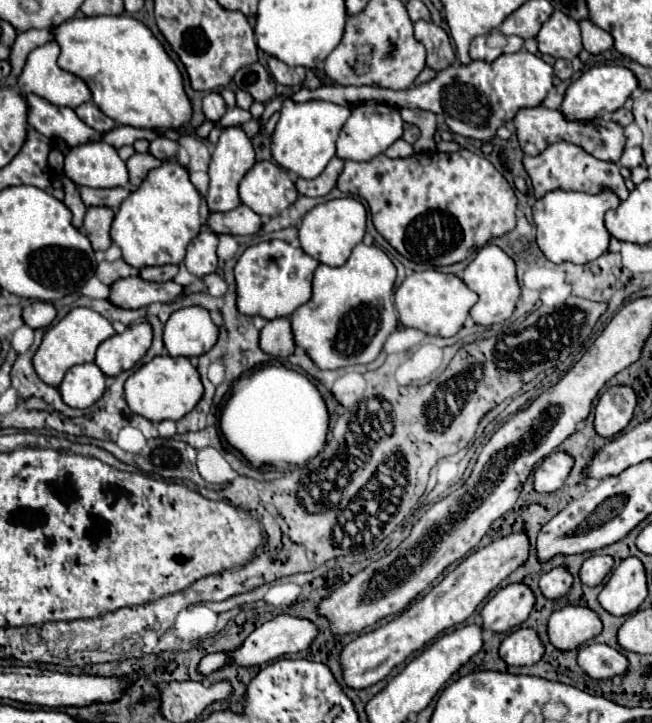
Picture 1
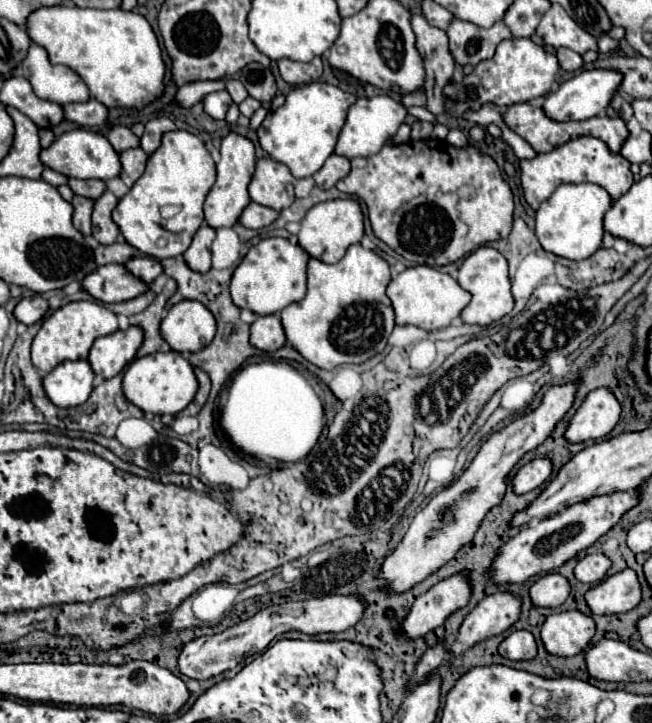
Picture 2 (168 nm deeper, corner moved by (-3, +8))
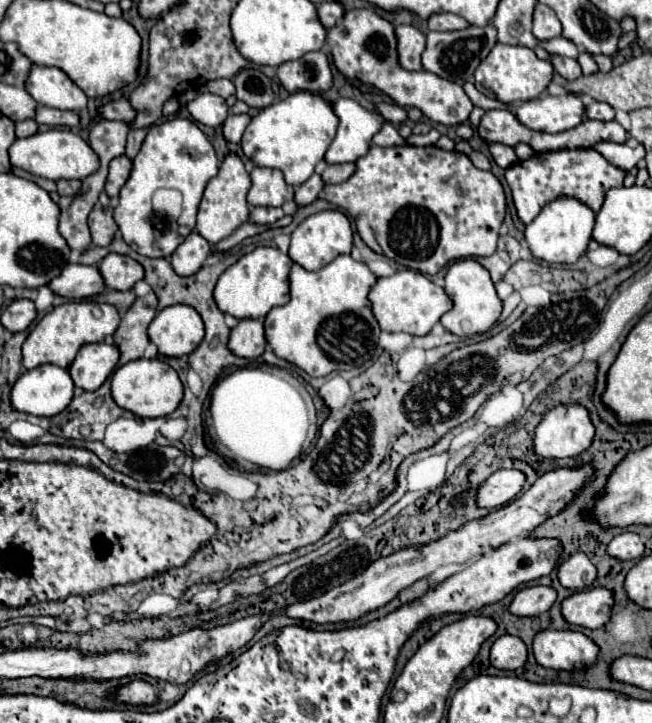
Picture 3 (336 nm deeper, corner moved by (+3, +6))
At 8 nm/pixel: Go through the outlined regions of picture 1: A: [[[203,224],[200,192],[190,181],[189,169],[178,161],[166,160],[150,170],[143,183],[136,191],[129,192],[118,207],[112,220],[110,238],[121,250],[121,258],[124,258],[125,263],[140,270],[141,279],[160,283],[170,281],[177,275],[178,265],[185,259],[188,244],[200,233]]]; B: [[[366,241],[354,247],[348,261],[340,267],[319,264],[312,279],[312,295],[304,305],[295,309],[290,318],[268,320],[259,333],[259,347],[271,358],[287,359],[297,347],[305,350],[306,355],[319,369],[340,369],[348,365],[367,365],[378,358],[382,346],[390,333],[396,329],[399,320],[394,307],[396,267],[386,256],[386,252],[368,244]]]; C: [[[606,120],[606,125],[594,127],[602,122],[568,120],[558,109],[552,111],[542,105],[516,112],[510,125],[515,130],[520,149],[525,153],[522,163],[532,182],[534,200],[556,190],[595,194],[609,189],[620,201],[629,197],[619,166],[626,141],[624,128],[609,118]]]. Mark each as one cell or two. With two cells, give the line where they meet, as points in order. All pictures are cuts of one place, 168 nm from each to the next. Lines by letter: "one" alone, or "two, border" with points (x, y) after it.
A: two, border (177, 266), (168, 263), (143, 266), (139, 269)
B: two, border (289, 318), (291, 335), (297, 346)
C: two, border (525, 155), (538, 154), (552, 142), (563, 140), (581, 146), (601, 160), (618, 164)

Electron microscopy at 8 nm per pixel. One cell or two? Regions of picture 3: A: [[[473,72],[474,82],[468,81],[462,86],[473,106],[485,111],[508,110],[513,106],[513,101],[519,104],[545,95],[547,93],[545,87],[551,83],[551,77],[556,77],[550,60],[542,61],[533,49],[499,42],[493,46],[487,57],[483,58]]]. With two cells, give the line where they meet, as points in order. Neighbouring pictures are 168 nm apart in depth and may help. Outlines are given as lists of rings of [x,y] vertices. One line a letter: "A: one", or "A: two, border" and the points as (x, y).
A: two, border (473, 82), (482, 93), (489, 97), (497, 98), (510, 106)

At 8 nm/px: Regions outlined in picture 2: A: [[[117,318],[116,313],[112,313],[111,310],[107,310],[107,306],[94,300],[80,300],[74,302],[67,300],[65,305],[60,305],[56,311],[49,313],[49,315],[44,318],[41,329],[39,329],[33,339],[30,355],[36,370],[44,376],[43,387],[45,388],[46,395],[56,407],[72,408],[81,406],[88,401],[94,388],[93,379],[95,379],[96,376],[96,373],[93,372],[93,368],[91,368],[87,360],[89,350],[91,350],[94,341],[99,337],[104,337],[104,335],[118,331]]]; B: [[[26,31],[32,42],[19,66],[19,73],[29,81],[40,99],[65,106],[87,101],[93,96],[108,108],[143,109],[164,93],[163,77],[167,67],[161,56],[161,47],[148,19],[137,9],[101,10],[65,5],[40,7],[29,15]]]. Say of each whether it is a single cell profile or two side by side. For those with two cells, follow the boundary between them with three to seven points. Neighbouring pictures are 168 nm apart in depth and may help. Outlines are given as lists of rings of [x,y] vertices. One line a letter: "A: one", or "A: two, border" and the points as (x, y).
A: two, border (86, 360), (83, 358), (63, 360), (44, 376)
B: two, border (32, 42), (40, 44), (53, 63), (68, 66), (84, 82), (90, 95)

